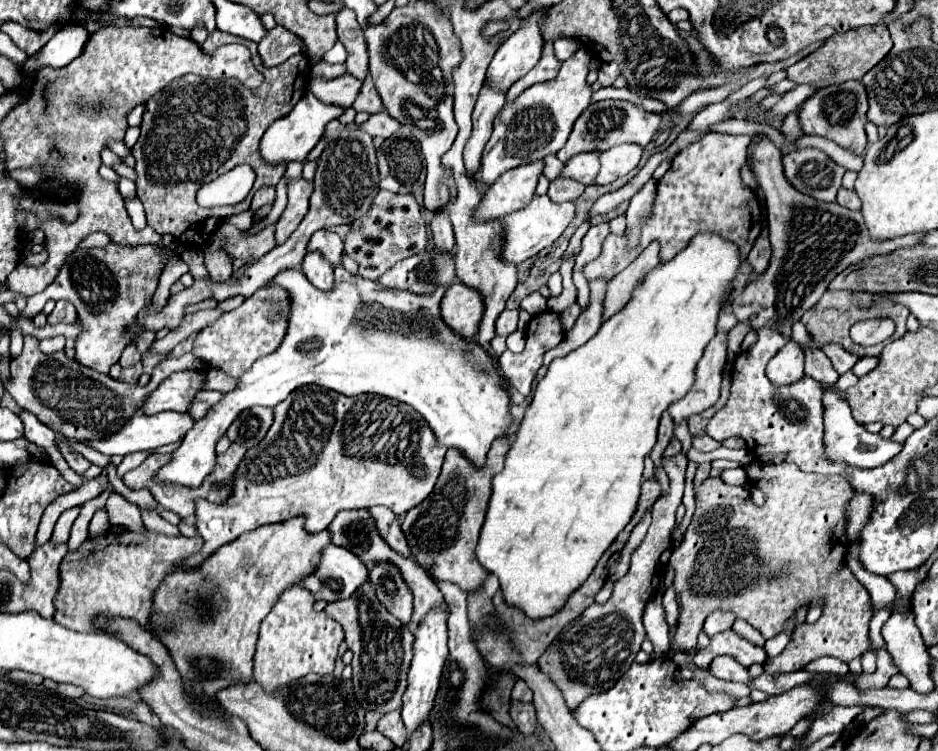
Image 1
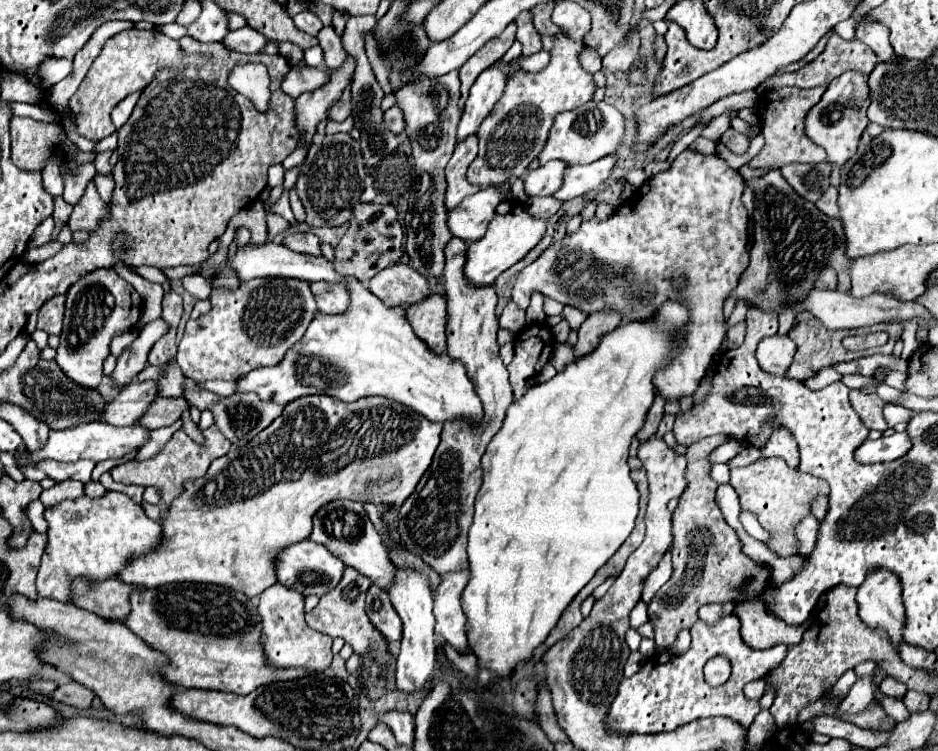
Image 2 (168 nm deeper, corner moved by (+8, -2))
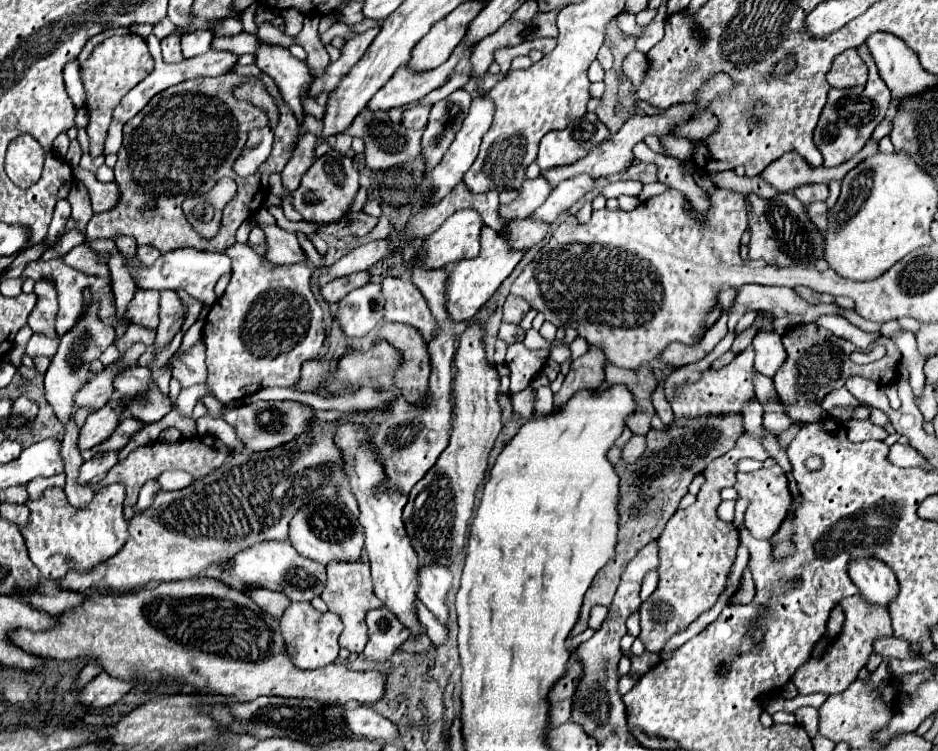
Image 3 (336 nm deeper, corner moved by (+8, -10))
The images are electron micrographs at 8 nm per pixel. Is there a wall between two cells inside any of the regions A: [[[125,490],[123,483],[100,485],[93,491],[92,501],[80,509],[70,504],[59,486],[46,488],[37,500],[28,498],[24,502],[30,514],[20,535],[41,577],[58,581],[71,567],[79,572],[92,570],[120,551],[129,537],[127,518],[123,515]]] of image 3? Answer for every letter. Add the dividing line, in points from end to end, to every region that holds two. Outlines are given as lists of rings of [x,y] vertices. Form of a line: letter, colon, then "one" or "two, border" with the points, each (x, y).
A: one

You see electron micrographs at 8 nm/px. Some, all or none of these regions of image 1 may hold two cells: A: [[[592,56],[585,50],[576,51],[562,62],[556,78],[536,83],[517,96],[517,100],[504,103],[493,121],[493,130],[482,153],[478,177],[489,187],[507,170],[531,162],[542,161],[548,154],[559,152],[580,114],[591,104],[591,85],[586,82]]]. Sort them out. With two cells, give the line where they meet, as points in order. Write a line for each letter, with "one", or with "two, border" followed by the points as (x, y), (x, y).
A: one

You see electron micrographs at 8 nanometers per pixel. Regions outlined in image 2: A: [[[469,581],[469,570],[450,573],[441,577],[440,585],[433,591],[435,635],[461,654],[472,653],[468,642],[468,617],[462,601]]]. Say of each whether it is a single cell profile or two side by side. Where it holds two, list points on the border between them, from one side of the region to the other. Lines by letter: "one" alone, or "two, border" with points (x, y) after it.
A: one

